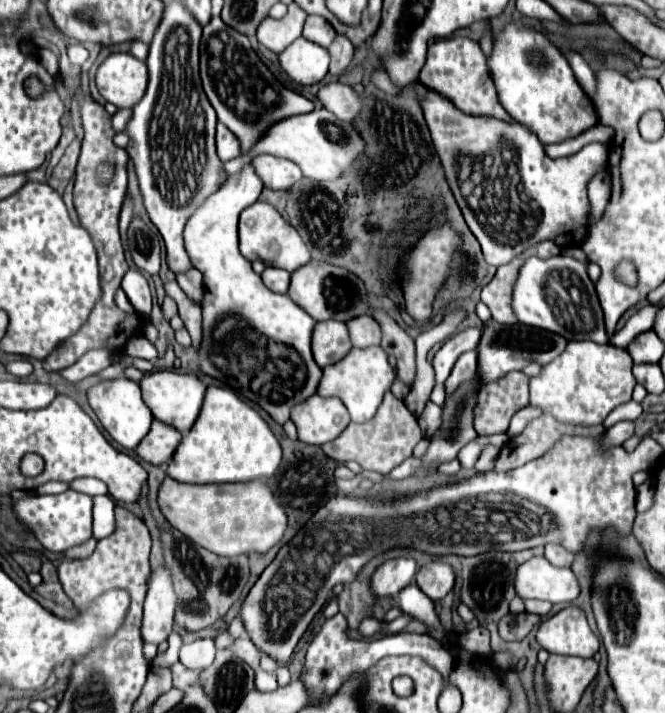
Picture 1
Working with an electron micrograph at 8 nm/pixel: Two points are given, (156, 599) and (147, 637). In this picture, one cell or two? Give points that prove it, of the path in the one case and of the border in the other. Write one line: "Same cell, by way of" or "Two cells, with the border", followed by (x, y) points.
Same cell, by way of (156, 619)

